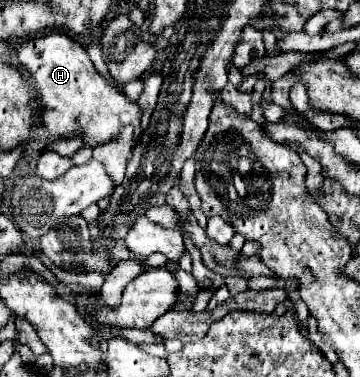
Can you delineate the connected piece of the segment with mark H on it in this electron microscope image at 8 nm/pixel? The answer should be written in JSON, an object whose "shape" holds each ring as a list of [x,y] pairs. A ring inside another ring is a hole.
{"shape":[[[48,34],[48,38],[22,42],[18,60],[28,68],[38,86],[38,98],[46,110],[40,120],[50,132],[50,140],[80,132],[86,146],[96,146],[98,142],[116,138],[124,124],[132,124],[134,134],[140,136],[140,108],[120,90],[112,88],[112,84],[96,72],[88,52],[66,34]]]}

